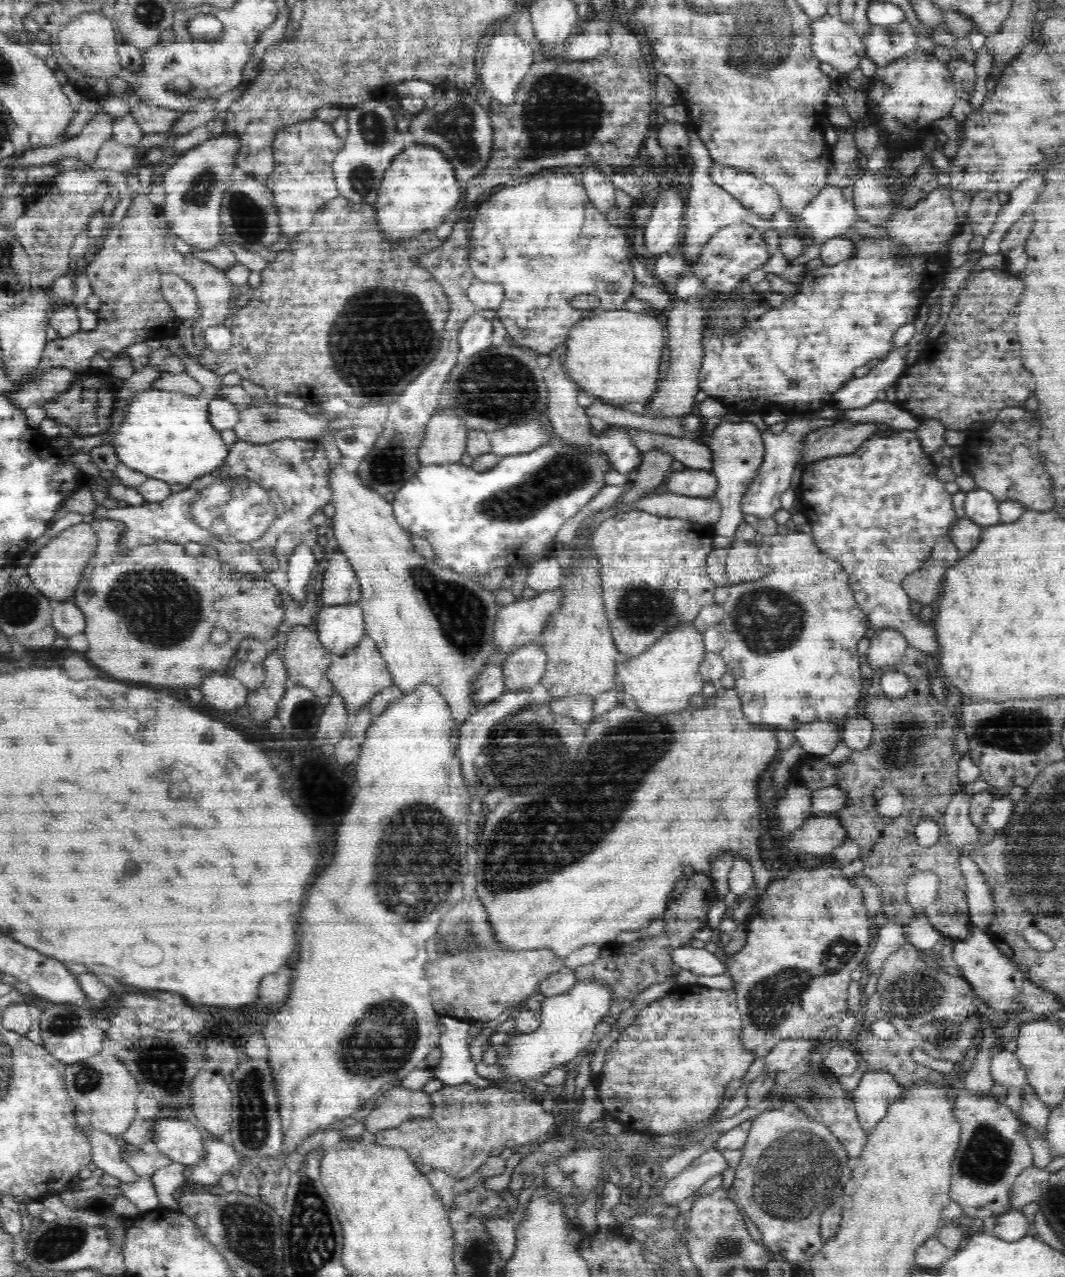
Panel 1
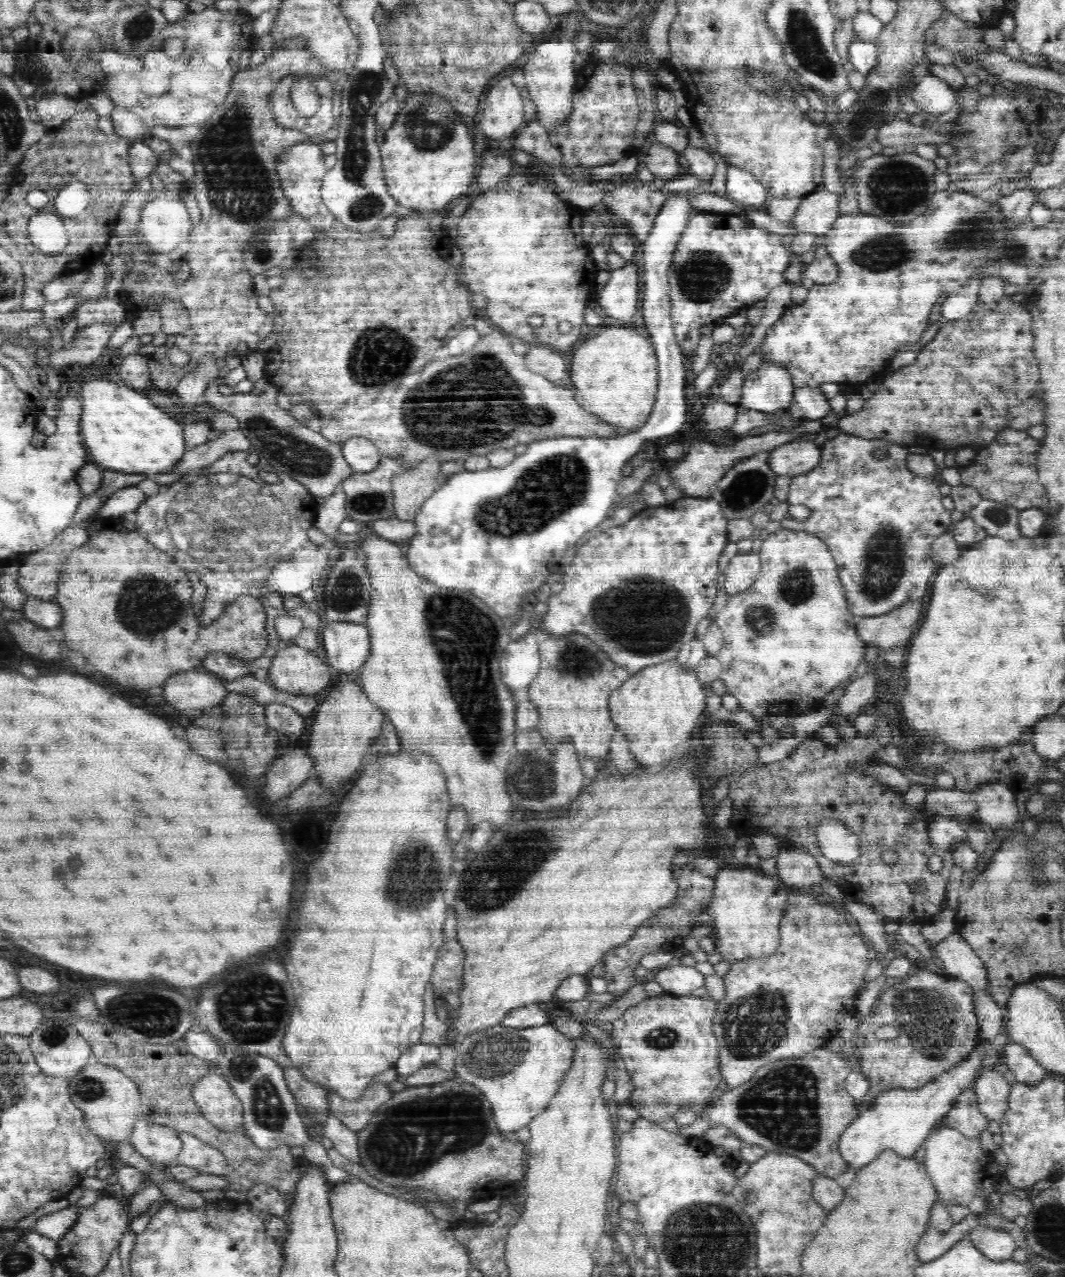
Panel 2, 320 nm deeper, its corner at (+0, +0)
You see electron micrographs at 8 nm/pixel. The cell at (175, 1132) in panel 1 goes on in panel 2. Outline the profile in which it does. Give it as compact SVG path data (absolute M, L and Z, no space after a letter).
M144 1118L134 1124L128 1142L155 1165L167 1167L176 1162L182 1150L179 1131L152 1124Z

